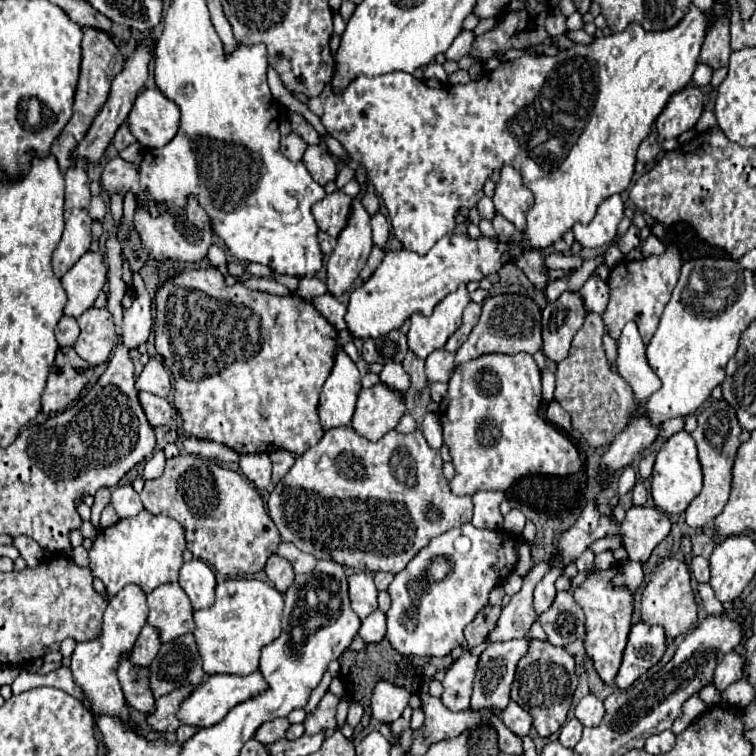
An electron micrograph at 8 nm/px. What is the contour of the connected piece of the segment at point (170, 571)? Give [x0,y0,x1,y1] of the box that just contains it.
[90,510,186,596]

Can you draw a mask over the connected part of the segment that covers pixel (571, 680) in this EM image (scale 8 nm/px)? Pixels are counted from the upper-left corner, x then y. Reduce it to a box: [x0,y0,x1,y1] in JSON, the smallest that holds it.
[512,640,578,736]

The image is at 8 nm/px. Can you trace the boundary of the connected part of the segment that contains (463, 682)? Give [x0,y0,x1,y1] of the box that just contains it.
[442,652,478,710]

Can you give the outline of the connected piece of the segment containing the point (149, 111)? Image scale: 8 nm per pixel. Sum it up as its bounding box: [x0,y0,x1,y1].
[128,88,180,148]

